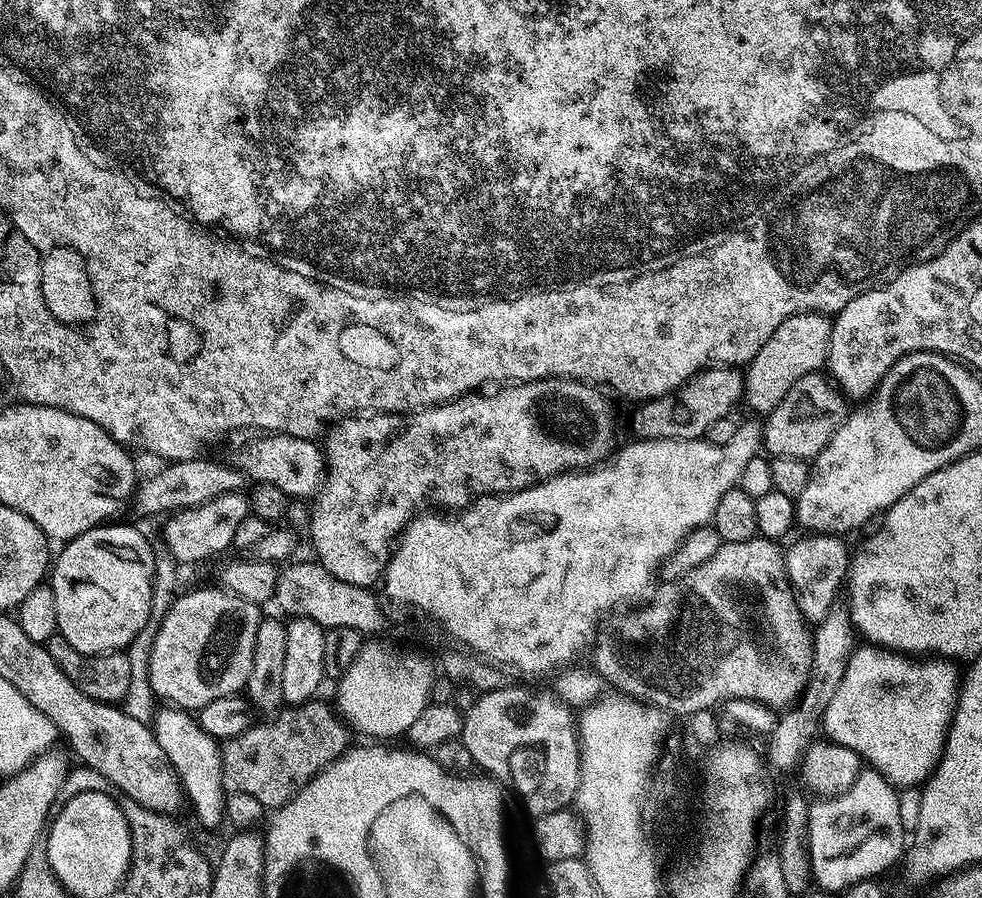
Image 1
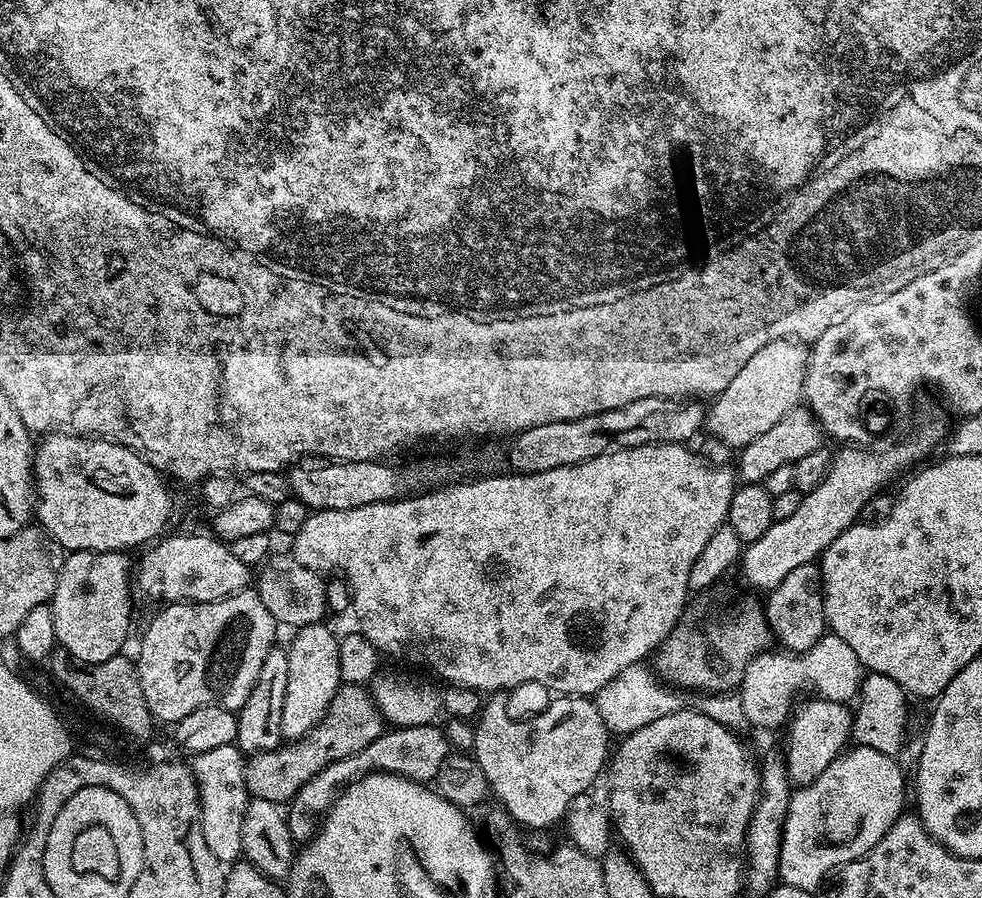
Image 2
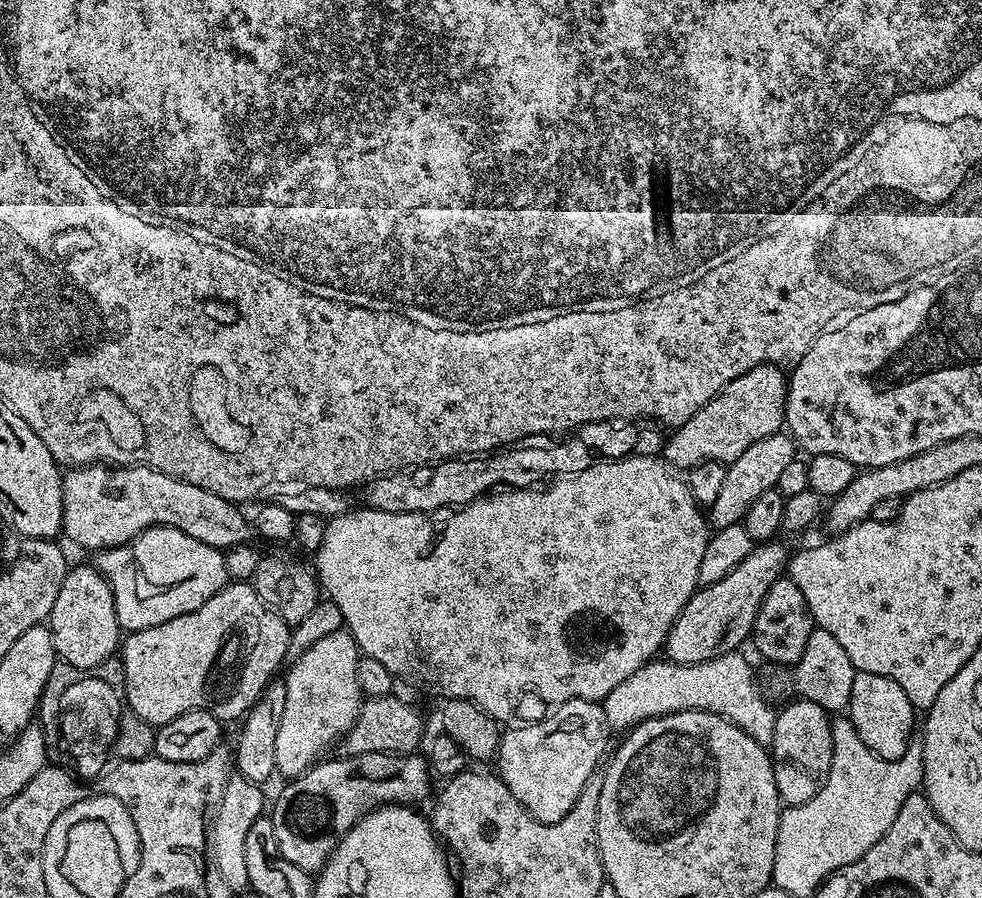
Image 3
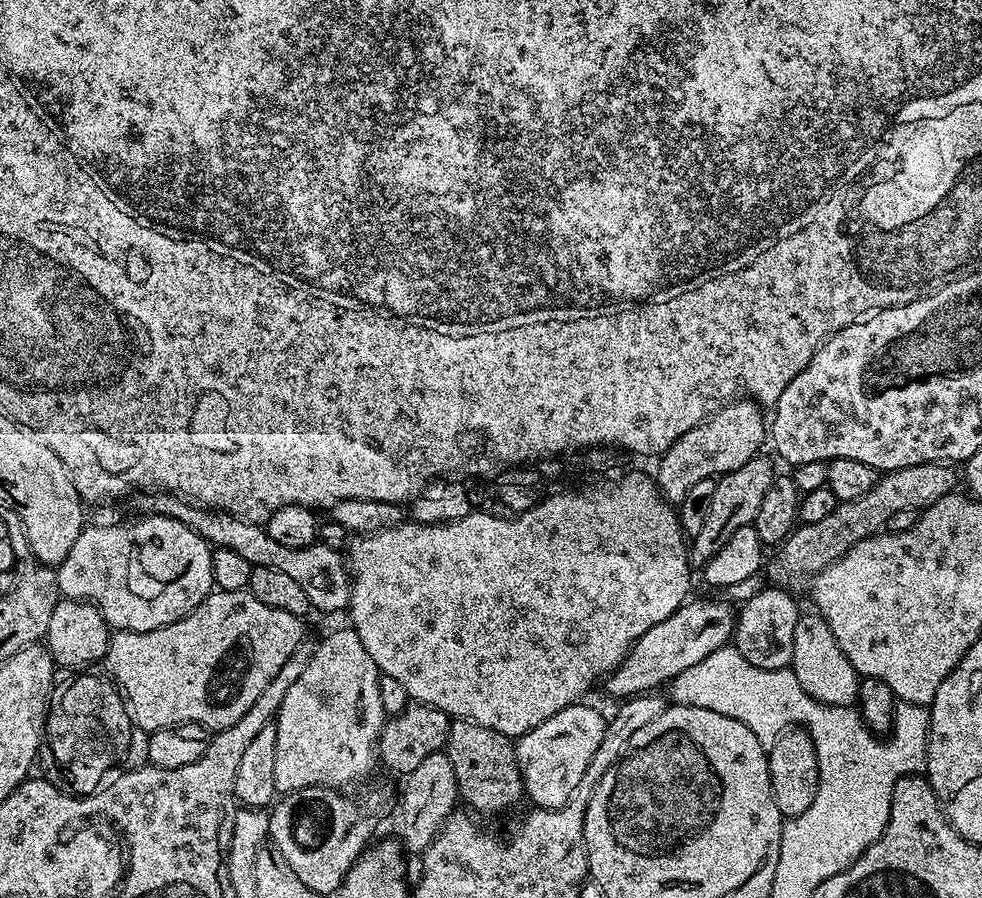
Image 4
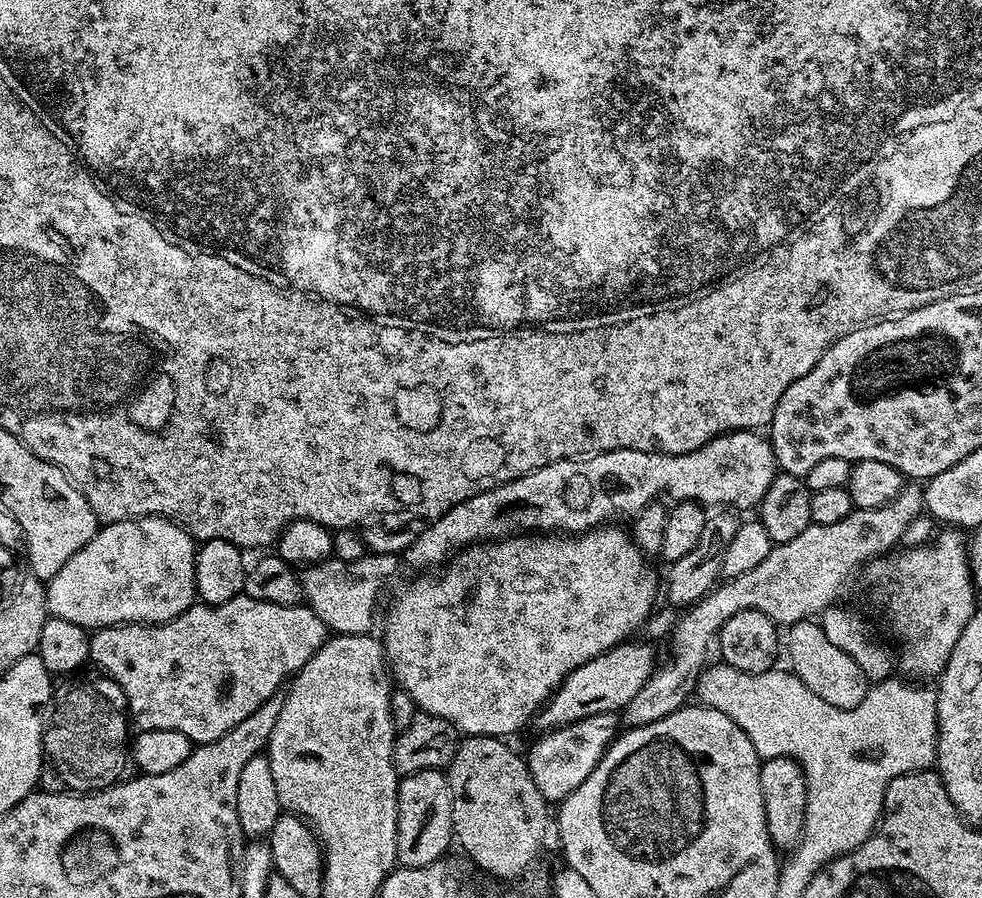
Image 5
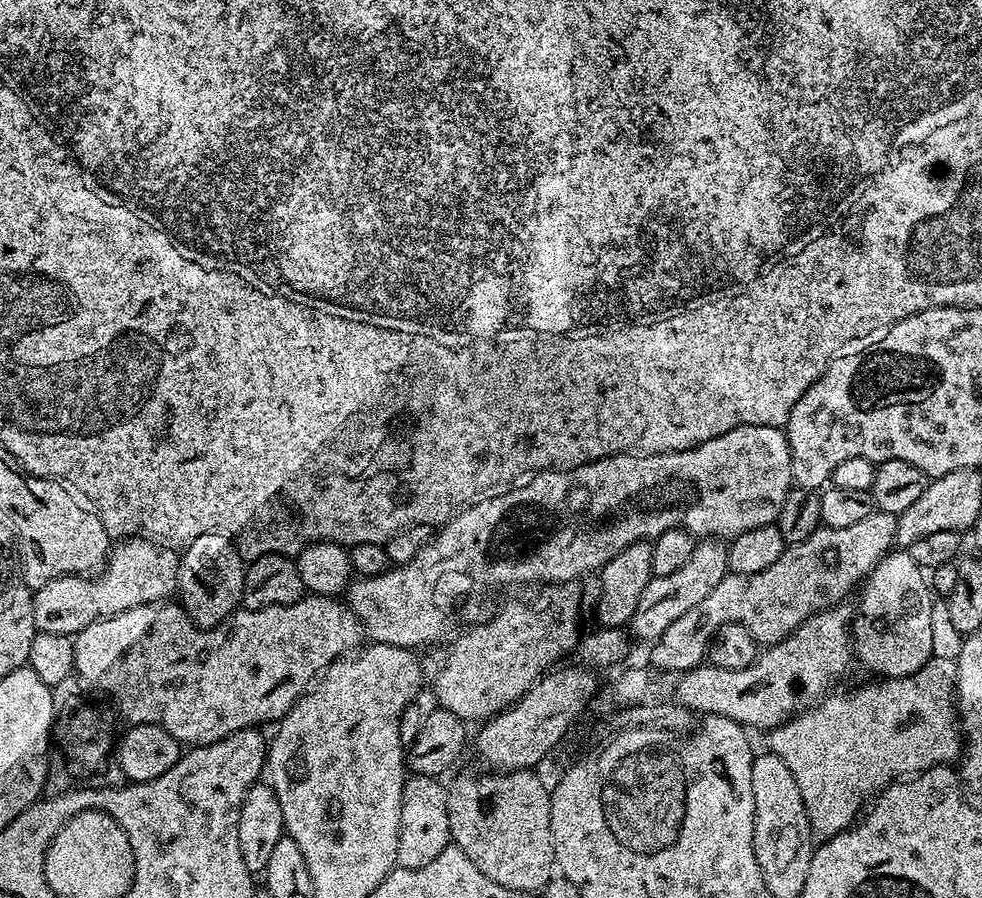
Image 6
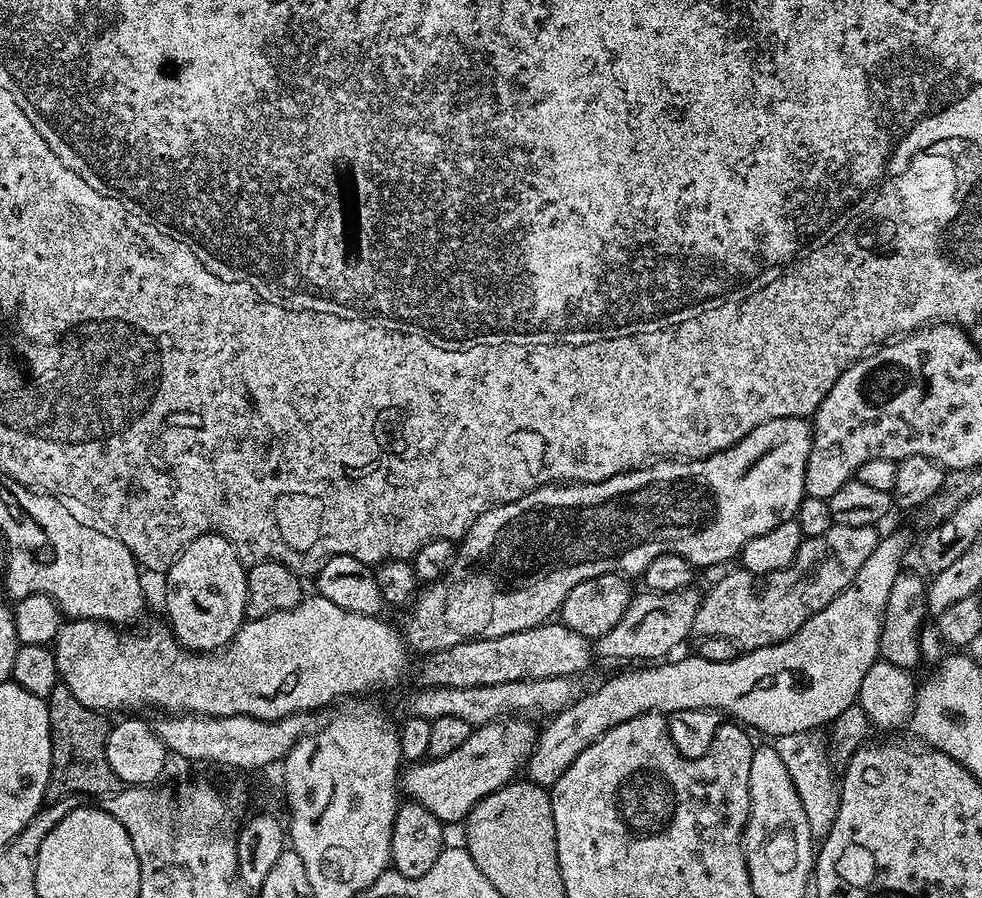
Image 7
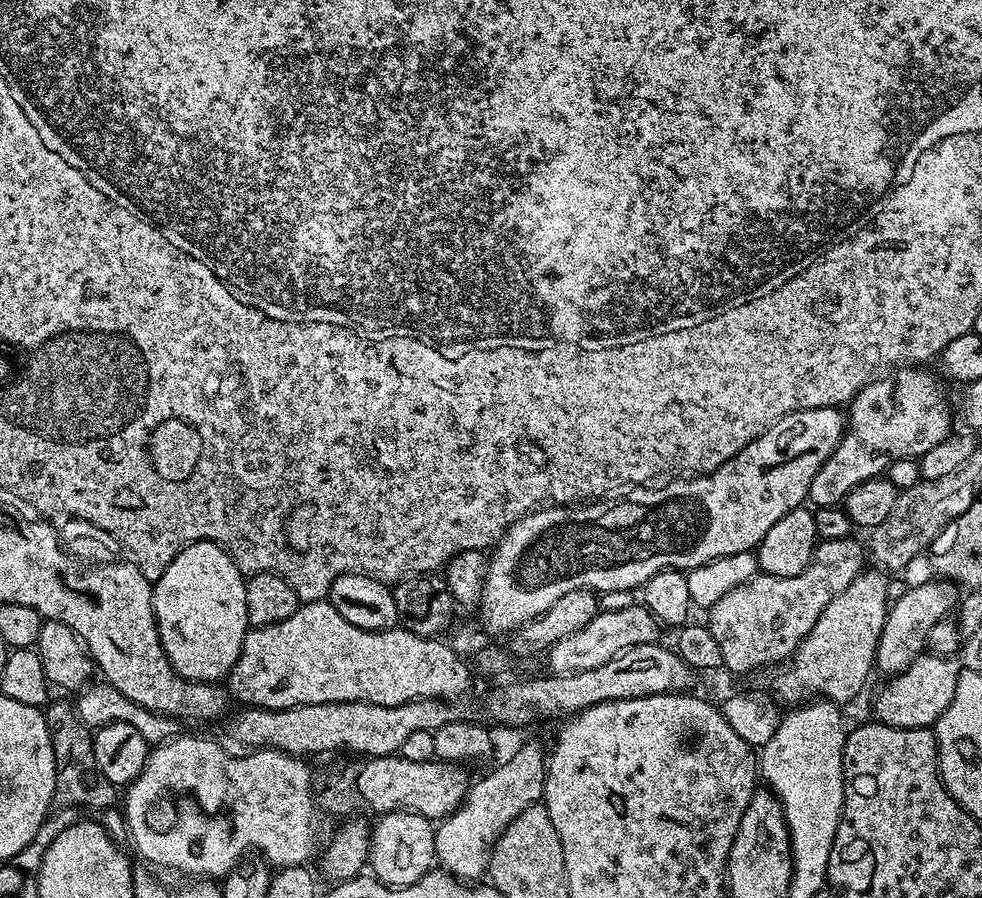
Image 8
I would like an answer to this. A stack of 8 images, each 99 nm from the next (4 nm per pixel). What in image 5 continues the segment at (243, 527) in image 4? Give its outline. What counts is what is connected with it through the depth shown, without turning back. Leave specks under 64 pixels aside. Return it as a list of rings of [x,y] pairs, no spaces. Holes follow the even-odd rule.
[[[365,554],[354,562],[329,558],[320,561],[318,564],[307,565],[300,572],[300,581],[302,582],[307,607],[312,608],[314,614],[318,614],[318,618],[322,618],[322,622],[328,627],[329,633],[342,636],[362,636],[371,633],[373,631],[372,623],[375,620],[377,623],[378,620],[376,607],[380,604],[380,591],[383,590],[384,583],[395,574],[396,560],[395,555]]]

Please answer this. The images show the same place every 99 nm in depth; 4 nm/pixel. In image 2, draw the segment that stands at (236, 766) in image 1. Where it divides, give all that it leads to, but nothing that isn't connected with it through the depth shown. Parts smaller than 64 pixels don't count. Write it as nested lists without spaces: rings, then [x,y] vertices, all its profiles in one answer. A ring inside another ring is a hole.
[[[341,683],[327,714],[308,731],[308,735],[281,743],[280,747],[269,752],[258,752],[247,757],[244,777],[249,797],[257,796],[266,798],[266,802],[287,805],[294,794],[298,794],[298,790],[302,790],[302,786],[314,778],[314,774],[335,760],[350,758],[350,754],[366,750],[366,746],[370,746],[370,742],[374,742],[385,730],[386,721],[378,710],[371,691],[362,684]]]

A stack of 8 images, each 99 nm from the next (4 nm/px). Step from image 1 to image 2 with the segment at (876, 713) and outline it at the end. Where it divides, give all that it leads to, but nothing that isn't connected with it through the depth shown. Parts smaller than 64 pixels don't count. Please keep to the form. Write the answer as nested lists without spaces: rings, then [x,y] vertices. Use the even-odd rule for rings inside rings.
[[[823,698],[808,699],[812,700],[806,701],[800,709],[797,707],[787,725],[788,753],[782,756],[788,766],[788,779],[796,786],[813,784],[830,766],[830,762],[834,762],[845,751],[852,734],[853,713],[848,704]]]

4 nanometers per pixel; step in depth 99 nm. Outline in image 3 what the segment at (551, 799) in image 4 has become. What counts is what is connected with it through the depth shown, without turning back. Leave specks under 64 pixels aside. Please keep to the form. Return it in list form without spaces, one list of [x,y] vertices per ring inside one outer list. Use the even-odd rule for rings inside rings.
[[[571,700],[549,712],[552,713],[545,720],[509,732],[507,729],[501,735],[494,764],[510,794],[522,802],[527,812],[538,822],[553,824],[570,814],[574,802],[578,802],[578,794],[582,794],[582,786],[586,786],[586,778],[601,767],[609,751],[610,729],[603,707],[594,700]]]

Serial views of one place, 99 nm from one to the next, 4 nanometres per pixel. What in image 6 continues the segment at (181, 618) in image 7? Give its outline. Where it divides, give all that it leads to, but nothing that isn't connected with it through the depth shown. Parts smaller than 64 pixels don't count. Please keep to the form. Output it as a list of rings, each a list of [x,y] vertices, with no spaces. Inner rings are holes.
[[[202,534],[202,538],[186,545],[180,556],[178,600],[199,628],[213,628],[236,611],[241,603],[245,567],[236,545],[225,535]]]

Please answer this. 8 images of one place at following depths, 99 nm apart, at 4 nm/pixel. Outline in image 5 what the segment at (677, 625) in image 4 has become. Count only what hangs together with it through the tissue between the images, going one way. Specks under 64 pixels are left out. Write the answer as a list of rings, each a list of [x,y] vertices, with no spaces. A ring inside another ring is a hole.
[[[625,642],[606,650],[598,658],[578,666],[561,682],[559,688],[550,699],[544,703],[544,707],[536,713],[534,724],[540,730],[561,728],[567,724],[578,722],[582,718],[590,718],[594,714],[606,714],[607,712],[619,713],[646,686],[646,682],[656,669],[658,655],[651,643]]]

